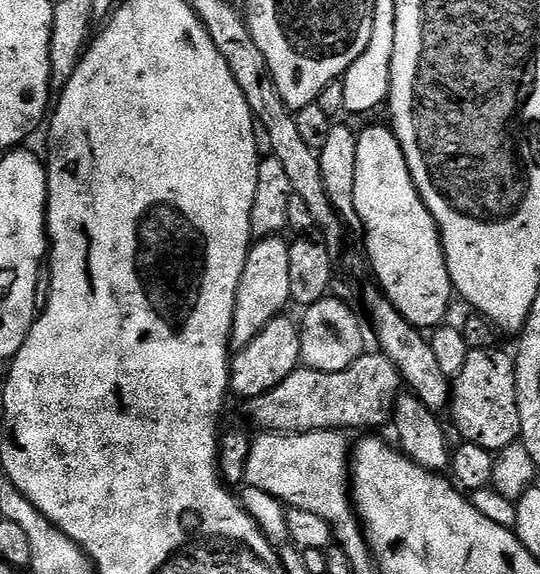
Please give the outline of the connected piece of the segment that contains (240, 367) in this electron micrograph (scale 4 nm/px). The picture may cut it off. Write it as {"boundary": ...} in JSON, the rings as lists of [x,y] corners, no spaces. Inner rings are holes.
{"boundary":[[[288,315],[275,317],[258,335],[254,335],[254,340],[244,348],[239,350],[231,358],[228,371],[228,383],[233,394],[237,393],[240,399],[257,397],[282,383],[286,375],[290,375],[300,365],[300,352],[302,343],[300,342],[300,326],[295,320],[291,321]]]}

